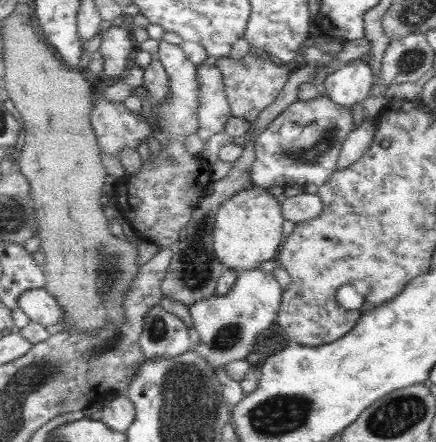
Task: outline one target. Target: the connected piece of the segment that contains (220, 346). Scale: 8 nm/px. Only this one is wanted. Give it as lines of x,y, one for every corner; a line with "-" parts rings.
258,269
239,271
236,286
230,294
212,296
189,307
200,337
200,343
196,343
193,350
203,355
214,369
226,367
236,360
247,360
252,368
261,370
265,359
286,345
275,321
281,294
271,274

